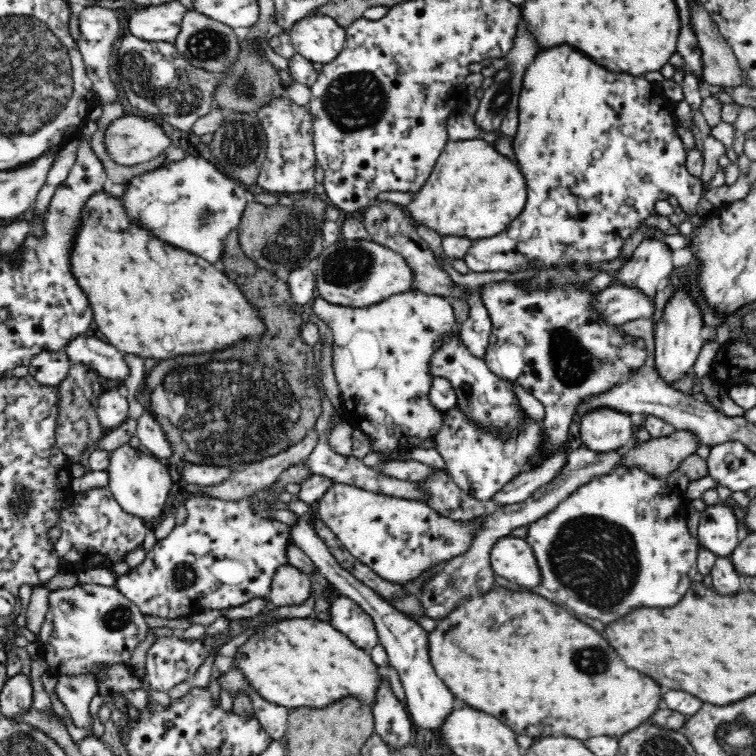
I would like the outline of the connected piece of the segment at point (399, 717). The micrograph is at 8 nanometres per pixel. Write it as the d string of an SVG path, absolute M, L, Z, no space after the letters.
M382 680L382 687L377 692L377 702L373 704L373 719L375 732L389 744L389 748L402 748L410 742L413 725L392 689L389 680Z

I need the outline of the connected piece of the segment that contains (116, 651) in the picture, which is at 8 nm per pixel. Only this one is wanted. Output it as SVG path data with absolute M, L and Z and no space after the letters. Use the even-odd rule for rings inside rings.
M77 583L70 588L51 590L49 594L49 610L39 632L41 654L45 662L50 664L50 670L56 674L68 676L82 676L92 674L98 678L98 670L92 668L94 664L126 664L134 652L134 648L146 638L149 631L144 622L144 614L139 607L126 599L116 587L99 586L98 584ZM66 601L72 605L70 613L64 614L60 610L60 603Z

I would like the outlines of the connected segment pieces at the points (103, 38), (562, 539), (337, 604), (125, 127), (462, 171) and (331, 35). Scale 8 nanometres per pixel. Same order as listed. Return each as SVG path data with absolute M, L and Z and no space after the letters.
M100 6L85 7L78 16L80 38L77 40L79 51L87 71L87 76L93 83L93 91L96 93L100 104L109 104L110 102L118 102L117 90L110 78L109 60L112 55L112 48L117 45L120 34L120 22L118 14L112 9Z
M617 466L610 473L579 486L552 512L528 524L528 545L534 550L542 572L541 584L554 595L554 601L570 606L582 617L596 618L604 624L640 606L674 606L692 586L697 570L699 541L688 531L688 506L682 496L667 493L665 480L650 476L640 467Z
M336 596L328 622L366 652L379 643L372 618L350 598Z
M124 115L114 120L105 131L103 142L108 156L124 166L148 162L166 153L172 144L156 122L142 115Z
M481 139L450 141L445 144L445 150L437 158L428 180L413 200L408 212L420 225L446 236L462 236L475 241L496 236L522 212L527 204L526 179L518 170L518 163L500 154L493 143Z
M326 15L305 16L297 20L287 33L296 53L322 65L335 60L346 44L346 29Z

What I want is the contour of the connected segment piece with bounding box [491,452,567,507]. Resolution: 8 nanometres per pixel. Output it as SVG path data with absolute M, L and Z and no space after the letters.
M558 452L549 456L537 468L525 471L505 484L500 492L493 496L492 502L501 507L526 500L539 486L551 481L566 462L567 452Z

